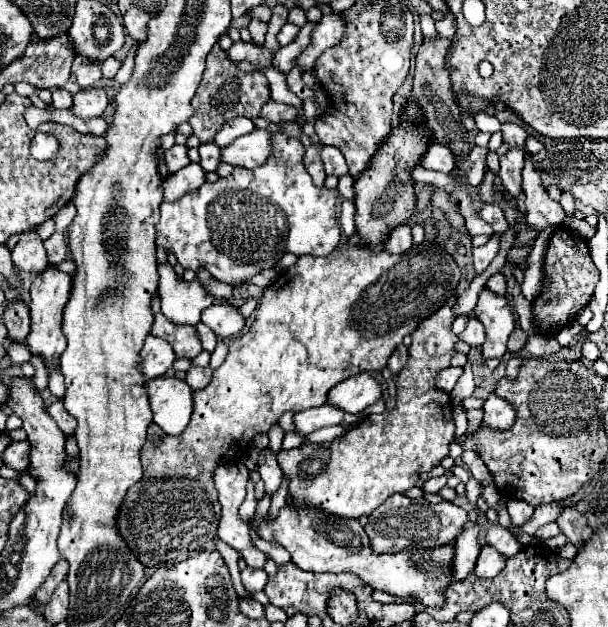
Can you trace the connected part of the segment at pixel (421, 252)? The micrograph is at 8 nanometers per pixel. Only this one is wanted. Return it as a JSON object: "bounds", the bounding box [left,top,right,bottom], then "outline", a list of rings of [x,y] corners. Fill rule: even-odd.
{"bounds":[118,242,460,568],"outline":[[[422,242],[420,246],[414,244],[408,252],[404,252],[402,256],[392,256],[390,252],[382,252],[380,248],[374,248],[374,246],[364,246],[364,244],[340,244],[332,254],[328,256],[298,256],[298,262],[294,266],[290,266],[282,276],[278,276],[278,280],[274,284],[270,284],[264,294],[262,294],[262,302],[256,310],[256,320],[250,328],[248,334],[240,336],[240,338],[234,338],[228,346],[228,356],[224,360],[224,364],[214,370],[214,376],[212,376],[212,382],[204,388],[204,390],[198,390],[194,392],[194,410],[192,410],[192,418],[190,418],[190,424],[188,428],[180,434],[180,436],[168,436],[160,430],[160,426],[156,424],[150,424],[148,428],[148,436],[146,436],[146,442],[140,450],[140,460],[142,460],[142,466],[144,466],[144,478],[142,482],[136,482],[128,494],[126,494],[126,500],[120,508],[120,516],[118,516],[118,530],[122,534],[122,538],[128,542],[132,554],[144,564],[144,566],[154,566],[154,568],[162,568],[166,564],[176,564],[180,560],[186,560],[190,554],[194,552],[200,552],[206,548],[208,542],[212,542],[216,538],[216,528],[218,528],[218,520],[220,520],[220,502],[218,502],[218,492],[214,488],[214,468],[224,460],[228,458],[228,452],[236,446],[236,444],[250,444],[252,436],[256,432],[268,432],[272,424],[276,424],[280,420],[280,416],[288,410],[292,412],[300,412],[300,410],[306,410],[306,408],[316,408],[316,406],[322,406],[326,402],[326,396],[328,396],[328,390],[332,386],[336,386],[338,382],[354,376],[354,374],[360,374],[364,370],[382,370],[390,358],[390,354],[396,350],[398,344],[402,344],[402,338],[406,334],[412,334],[418,324],[428,318],[430,314],[434,314],[434,310],[438,310],[438,306],[444,306],[454,294],[456,294],[456,286],[458,286],[458,280],[460,280],[460,268],[458,264],[454,262],[454,258],[444,250],[440,248],[436,242],[430,244],[430,242]]]}

